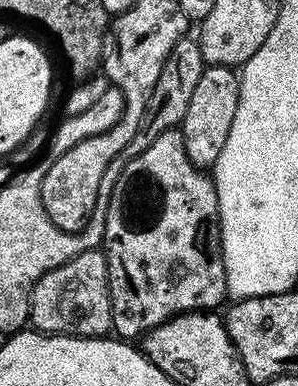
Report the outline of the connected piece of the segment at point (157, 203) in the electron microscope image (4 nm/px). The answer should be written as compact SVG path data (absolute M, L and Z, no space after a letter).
M180 129L163 132L163 136L155 136L155 144L147 148L147 152L139 152L135 160L123 168L119 180L115 180L115 188L111 192L111 200L104 207L105 236L103 239L103 253L107 260L107 272L109 273L109 291L111 292L111 316L113 317L112 333L121 340L140 339L148 330L171 320L177 314L189 314L193 310L207 310L210 312L218 309L221 301L226 301L225 289L225 257L221 251L221 217L219 216L219 200L217 189L212 177L206 171L199 170L191 160L187 160L187 148L185 137Z

